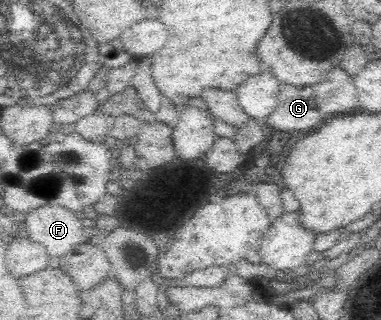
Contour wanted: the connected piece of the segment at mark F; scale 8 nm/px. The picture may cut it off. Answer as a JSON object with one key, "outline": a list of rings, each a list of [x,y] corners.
{"outline":[[[41,206],[27,214],[25,230],[33,242],[42,244],[51,258],[63,258],[81,244],[85,225],[62,206]]]}

